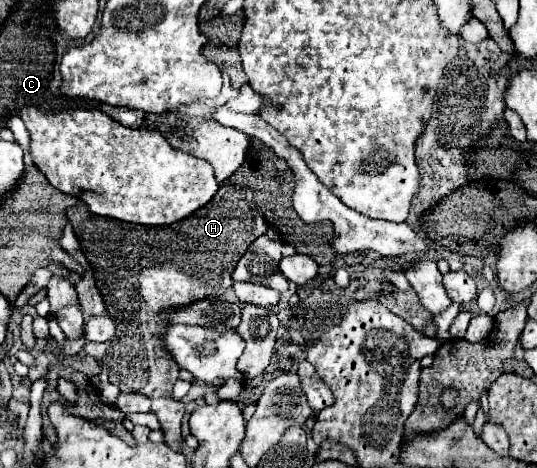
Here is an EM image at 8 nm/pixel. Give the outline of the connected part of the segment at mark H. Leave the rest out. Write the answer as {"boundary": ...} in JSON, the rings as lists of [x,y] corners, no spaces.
{"boundary":[[[227,180],[219,186],[217,194],[211,198],[209,204],[193,212],[191,216],[169,224],[169,226],[139,226],[121,222],[115,218],[105,218],[89,212],[85,208],[85,202],[77,202],[73,208],[69,208],[69,220],[75,228],[75,234],[79,238],[79,244],[95,268],[95,280],[97,286],[105,298],[107,310],[111,318],[119,320],[117,336],[109,342],[101,344],[85,344],[85,352],[99,362],[99,366],[107,372],[109,382],[119,386],[121,392],[137,392],[151,398],[151,410],[161,422],[161,430],[165,432],[165,440],[173,450],[181,450],[181,418],[185,412],[183,402],[175,402],[171,398],[173,384],[179,380],[179,368],[173,364],[173,358],[163,350],[161,342],[161,330],[165,330],[167,322],[161,322],[157,316],[163,308],[177,308],[187,306],[193,300],[209,298],[209,296],[221,296],[231,284],[231,274],[239,262],[239,258],[245,254],[249,244],[265,234],[267,220],[257,210],[257,198],[253,198],[253,190],[247,186],[233,184]]]}

